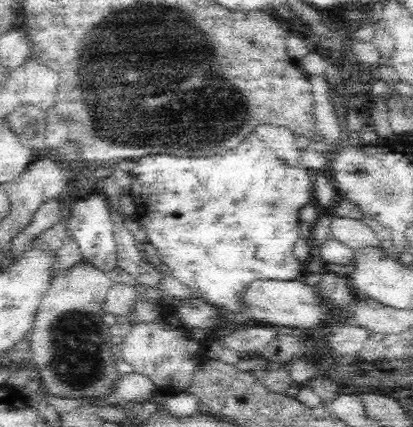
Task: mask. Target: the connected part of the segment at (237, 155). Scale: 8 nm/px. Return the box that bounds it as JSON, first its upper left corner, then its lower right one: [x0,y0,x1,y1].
[128,132,315,321]

